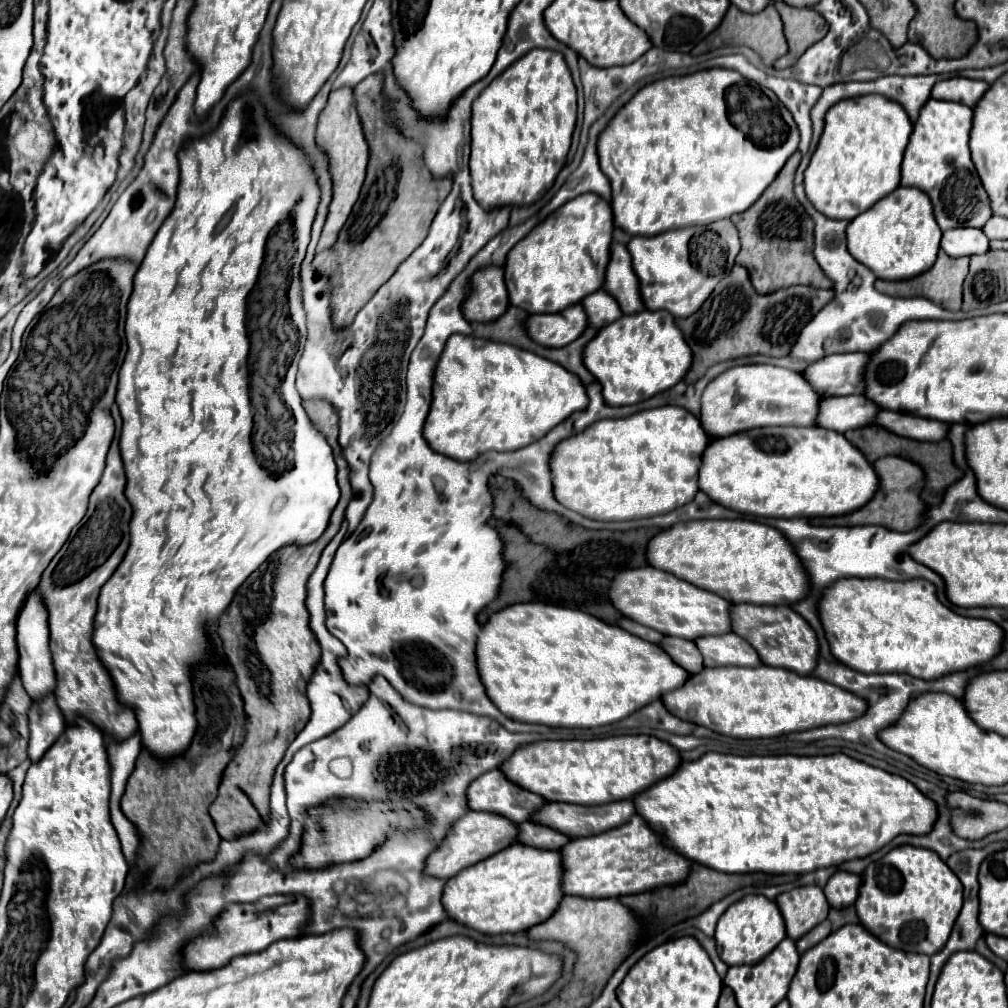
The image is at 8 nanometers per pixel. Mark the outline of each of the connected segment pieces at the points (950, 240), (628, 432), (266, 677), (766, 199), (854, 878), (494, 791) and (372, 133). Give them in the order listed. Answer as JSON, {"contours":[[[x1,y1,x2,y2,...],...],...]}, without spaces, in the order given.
{"contours":[[[953,228,943,232,941,248,949,256,973,256,989,250,989,238,979,228]],[[661,406,661,408,651,408,651,410,643,410,637,412,629,418,619,418,619,420,605,420,605,422,595,422,589,430,559,442,557,450,553,452,553,462,551,462,551,470,553,470,553,492,559,498,559,502,579,514,585,514,587,518,597,518,597,520,605,520,605,522,613,522,613,520,639,520,639,518,651,518,651,516,659,516,659,514,669,514,685,504,689,504,695,494,699,492,699,468,701,468,701,456,705,452,705,448,709,446,709,436,705,434,705,430,701,428,701,422,685,408,681,406]],[[323,400,303,402,303,406,313,424,325,434,329,446,333,448,339,468,341,500,333,510,325,534,317,542,303,548,287,546,285,550,281,550,281,554,273,554,273,558,269,558,269,562,265,562,261,570,247,578,241,590,237,590,233,602,219,620,223,652,233,666,233,672,237,676,237,688,241,690,245,702,245,742,237,750,237,760,227,766,225,774,225,778,233,778,239,788,249,780,251,774,267,774,269,770,271,774,275,774,275,768,283,760,287,746,295,740,295,736,303,730,311,716,305,688,315,674,321,650,309,630,309,614,305,610,305,586,321,558,323,548,339,532,345,508,353,496,349,486,349,466,341,456,341,448,337,444,337,414]],[[795,152,785,168,779,172,775,182,763,192,763,196,751,208,731,218,741,238,741,254,737,256,737,264,747,268,751,284,759,294,777,292,779,288,789,288,797,284,825,290,833,288,833,282,823,274,821,266,813,258,815,224,793,192,793,178,799,162,801,154]],[[845,870,835,872,829,878,827,886,823,888,825,896,827,896,827,902,833,908,851,906,855,902,855,898,857,898,859,884,861,884,861,878,857,874,851,874,851,872,845,872]],[[491,770,473,780,467,788,467,808,473,812,491,812,509,820,513,808,537,808,545,804,533,792,527,792,503,778,501,770]],[[375,74,353,86,357,114,369,146,367,176,337,244,317,254,313,260,317,276,327,278,329,282,331,324,337,330,347,328,355,320,357,312,373,298,379,286,385,284,411,250,423,242,441,202,451,190,451,176,427,180,427,190,425,184,419,182,419,178,425,178,421,148,401,138,389,124,387,112,383,112,381,80,381,74]]]}

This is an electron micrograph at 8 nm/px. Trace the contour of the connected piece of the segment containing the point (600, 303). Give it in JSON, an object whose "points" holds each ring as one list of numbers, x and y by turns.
{"points":[[599,290,597,294,585,298,585,302,581,304,585,306,585,312,589,314,589,324,593,328,605,328,623,316,615,298,605,290]]}

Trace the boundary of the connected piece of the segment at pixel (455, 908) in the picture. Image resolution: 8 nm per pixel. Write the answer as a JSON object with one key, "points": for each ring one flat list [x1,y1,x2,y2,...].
{"points":[[513,844,449,878,443,888,441,904,451,920,477,932,523,932,541,924,557,910,557,902,563,898,557,890,557,878,561,878,557,850,529,850,529,846]]}

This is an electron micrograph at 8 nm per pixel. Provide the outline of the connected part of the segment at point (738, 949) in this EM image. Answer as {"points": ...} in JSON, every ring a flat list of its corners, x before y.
{"points":[[749,894,739,902,731,904,719,918,715,932,717,952,727,966,761,962,785,936,787,936,785,920,777,904,765,896,755,896,755,894]]}

